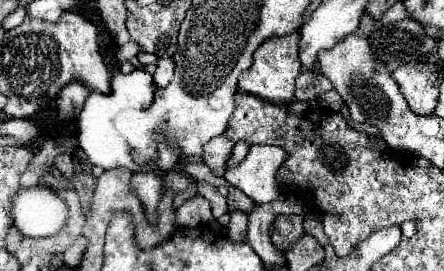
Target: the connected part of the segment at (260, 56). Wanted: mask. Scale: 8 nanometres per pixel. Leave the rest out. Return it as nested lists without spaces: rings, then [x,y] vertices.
[[[298,32],[268,38],[256,52],[254,64],[238,78],[238,88],[242,92],[272,100],[272,102],[290,102],[294,98],[294,80],[300,74],[302,64],[298,60]]]

